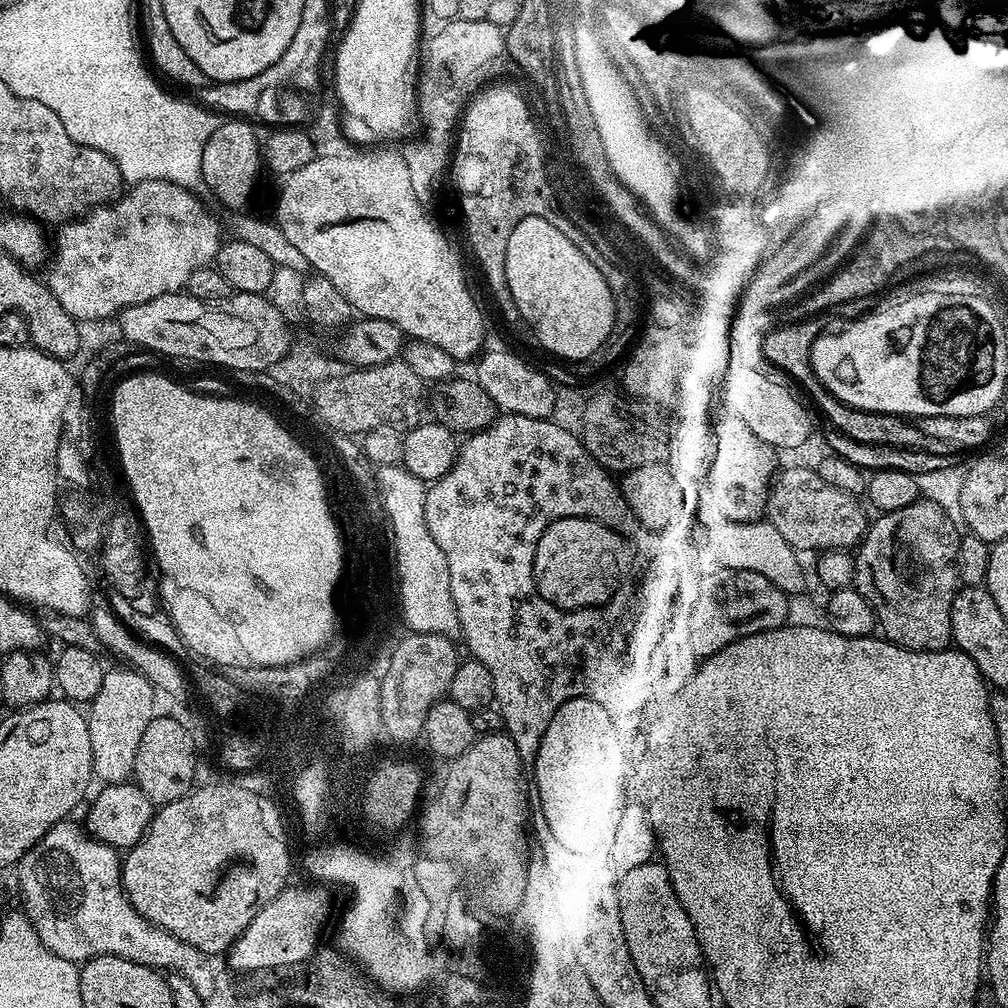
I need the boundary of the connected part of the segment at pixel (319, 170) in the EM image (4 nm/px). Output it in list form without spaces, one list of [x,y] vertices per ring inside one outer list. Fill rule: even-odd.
[[[368,142],[365,148],[360,148],[357,152],[348,152],[345,156],[328,156],[321,154],[310,166],[302,166],[302,170],[294,170],[283,177],[284,185],[280,188],[280,201],[276,204],[276,220],[280,233],[286,238],[286,242],[292,247],[293,253],[297,257],[301,256],[306,263],[312,267],[311,271],[317,276],[326,278],[346,298],[346,302],[352,307],[353,313],[370,318],[378,318],[393,325],[395,329],[402,332],[403,337],[418,338],[418,342],[426,342],[441,359],[448,359],[457,364],[457,369],[475,369],[480,355],[485,352],[484,344],[484,320],[480,317],[480,312],[476,309],[476,304],[472,301],[472,296],[468,293],[468,288],[464,285],[464,276],[460,273],[458,265],[452,261],[452,252],[448,249],[448,244],[444,241],[442,233],[436,229],[436,224],[428,220],[428,216],[422,205],[415,200],[408,184],[407,170],[399,151],[387,148],[384,142]]]

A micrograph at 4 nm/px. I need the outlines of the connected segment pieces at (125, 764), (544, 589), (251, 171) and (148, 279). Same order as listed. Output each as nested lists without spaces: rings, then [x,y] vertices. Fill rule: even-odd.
[[[124,670],[109,671],[102,678],[102,686],[98,686],[98,694],[87,705],[88,717],[85,715],[82,723],[88,747],[88,771],[93,781],[101,780],[101,785],[126,784],[135,777],[134,750],[138,750],[142,726],[146,726],[150,715],[145,681],[140,680],[127,676]]]
[[[557,517],[544,526],[533,545],[530,558],[533,584],[547,601],[554,602],[560,608],[573,609],[574,606],[586,606],[586,602],[607,600],[613,595],[612,588],[615,582],[617,585],[627,567],[629,547],[624,539],[621,533],[588,517]]]
[[[224,118],[216,123],[214,130],[210,130],[206,142],[202,142],[202,154],[198,154],[197,177],[202,182],[202,186],[206,186],[206,190],[225,209],[240,210],[236,208],[250,203],[260,192],[260,183],[264,180],[264,172],[266,173],[266,161],[261,137],[256,137],[255,130],[257,131],[251,123],[240,119]]]
[[[147,184],[125,191],[109,208],[73,223],[76,225],[66,229],[60,240],[58,236],[54,248],[54,263],[50,269],[50,287],[54,296],[68,312],[82,318],[87,312],[100,314],[152,293],[175,289],[184,272],[201,263],[210,252],[209,225],[203,219],[200,221],[191,216],[183,203],[185,201],[174,189]]]

